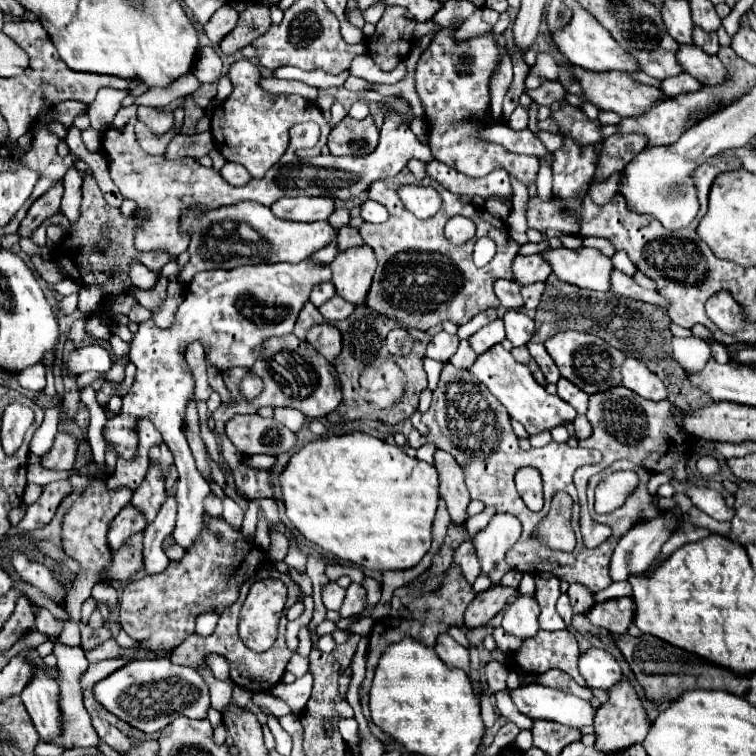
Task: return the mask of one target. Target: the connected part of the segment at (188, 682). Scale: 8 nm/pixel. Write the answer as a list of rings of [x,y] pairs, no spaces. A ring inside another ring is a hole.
[[[168,657],[130,661],[130,665],[118,669],[118,673],[98,681],[98,685],[94,685],[94,697],[106,711],[144,733],[162,731],[178,717],[206,719],[210,709],[208,685],[200,673],[190,667],[174,665]]]

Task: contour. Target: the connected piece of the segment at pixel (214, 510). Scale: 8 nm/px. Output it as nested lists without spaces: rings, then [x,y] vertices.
[[[210,493],[204,499],[204,511],[210,513],[210,515],[222,515],[222,501],[214,493]]]

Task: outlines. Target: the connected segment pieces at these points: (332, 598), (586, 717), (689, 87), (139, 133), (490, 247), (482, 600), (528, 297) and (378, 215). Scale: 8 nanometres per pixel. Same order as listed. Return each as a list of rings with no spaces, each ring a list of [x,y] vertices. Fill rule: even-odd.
[[[332,581],[322,587],[322,601],[324,601],[326,609],[340,609],[340,605],[344,601],[344,595],[346,595],[346,591]]]
[[[524,685],[510,693],[514,705],[520,713],[530,719],[556,721],[568,727],[584,727],[594,723],[596,709],[590,701],[578,699],[570,693],[546,689],[544,685]]]
[[[682,73],[678,77],[668,77],[668,79],[662,81],[662,91],[670,97],[684,95],[684,93],[694,93],[694,91],[700,91],[700,89],[702,89],[702,83],[696,81],[688,73]]]
[[[140,121],[136,123],[136,129],[134,129],[134,131],[136,131],[136,139],[138,139],[140,147],[142,147],[146,153],[150,153],[150,155],[164,155],[170,139],[174,137],[174,131],[168,133],[166,137],[154,137],[154,135],[146,129],[146,125],[142,125]]]
[[[480,237],[475,242],[473,250],[473,261],[477,267],[484,267],[486,263],[490,263],[490,259],[494,257],[494,249],[496,245],[492,243],[490,237]]]
[[[492,585],[490,589],[476,593],[474,601],[466,607],[464,613],[464,625],[468,629],[474,629],[478,625],[486,625],[496,613],[502,611],[502,607],[506,605],[506,601],[516,593],[514,587],[506,587],[506,585]]]
[[[534,283],[528,287],[522,287],[522,297],[524,297],[524,307],[526,309],[536,309],[540,303],[540,297],[544,293],[544,283]]]
[[[366,201],[362,203],[360,207],[360,217],[366,221],[366,223],[384,223],[388,213],[386,213],[386,207],[384,205],[378,205],[376,201]]]

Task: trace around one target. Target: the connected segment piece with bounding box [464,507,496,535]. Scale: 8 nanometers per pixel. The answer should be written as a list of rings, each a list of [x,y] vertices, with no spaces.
[[[486,507],[482,513],[478,513],[478,515],[474,515],[474,517],[470,517],[468,521],[466,521],[466,525],[464,525],[464,529],[470,533],[470,535],[474,535],[474,533],[478,533],[478,531],[482,531],[486,525],[488,525],[488,521],[492,519],[492,515],[496,513],[496,509],[494,507]]]

